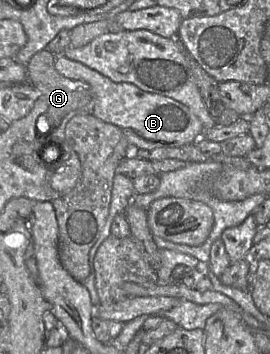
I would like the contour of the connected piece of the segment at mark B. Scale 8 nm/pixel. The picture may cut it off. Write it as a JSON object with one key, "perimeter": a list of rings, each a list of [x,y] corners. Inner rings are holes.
{"perimeter":[[[56,55],[55,69],[63,76],[87,83],[95,94],[91,115],[118,126],[132,150],[174,147],[193,143],[203,136],[204,127],[191,110],[174,99],[146,92],[132,83],[113,82],[99,72],[64,55]]]}

